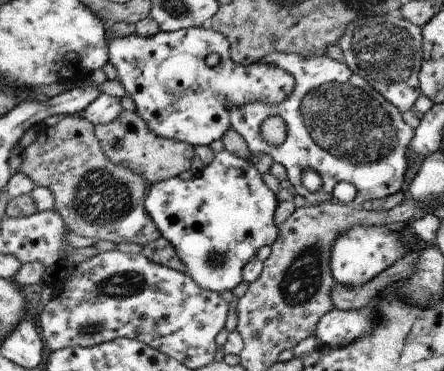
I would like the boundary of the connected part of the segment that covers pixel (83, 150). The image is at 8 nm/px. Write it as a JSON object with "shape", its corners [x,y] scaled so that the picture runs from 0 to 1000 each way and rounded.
{"shape":[[[144,310],[124,340],[95,340],[79,380],[52,399],[47,442],[36,464],[56,469],[79,504],[104,504],[119,526],[122,566],[137,582],[151,620],[187,642],[245,647],[259,660],[268,652],[302,652],[329,660],[360,639],[345,596],[329,577],[324,528],[331,491],[282,445],[245,437],[227,410],[223,380],[214,372],[212,334],[173,310]]]}

